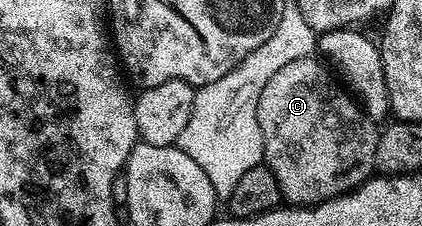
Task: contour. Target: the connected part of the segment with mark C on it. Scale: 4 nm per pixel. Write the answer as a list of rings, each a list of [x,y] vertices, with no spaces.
[[[308,55],[293,59],[293,63],[285,63],[285,67],[281,67],[281,71],[276,71],[269,83],[265,83],[261,99],[257,99],[257,123],[263,140],[262,164],[273,171],[280,198],[291,207],[322,206],[323,201],[334,202],[362,185],[376,168],[380,126],[363,112],[354,96],[344,92],[332,70],[322,60],[315,59]]]

